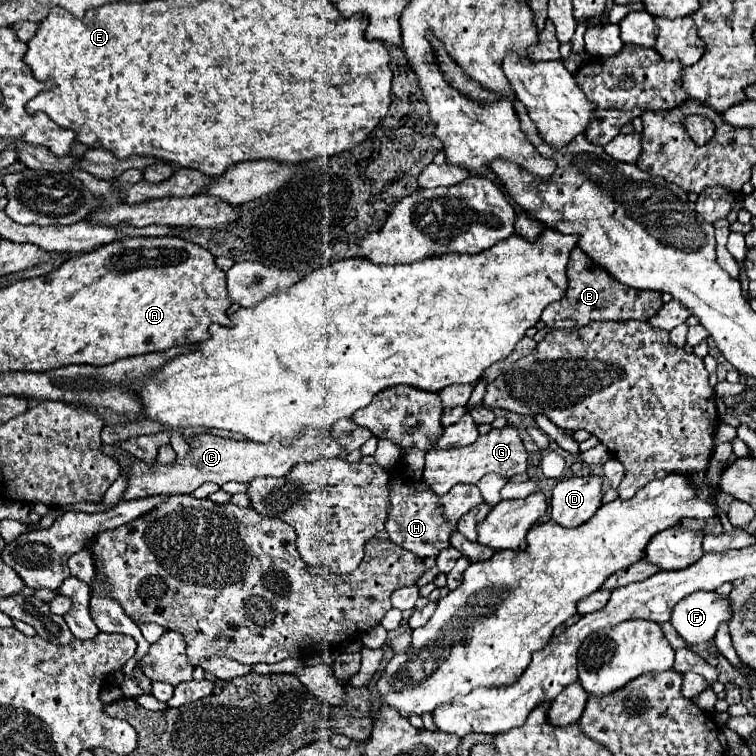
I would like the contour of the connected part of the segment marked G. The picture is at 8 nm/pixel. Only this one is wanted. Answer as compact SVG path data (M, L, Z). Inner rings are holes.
M507 425L503 429L491 429L489 435L481 435L473 445L455 449L431 449L425 453L425 467L421 475L419 489L431 489L437 495L445 495L457 483L477 483L487 473L497 473L501 477L513 477L527 471L527 451L515 427Z

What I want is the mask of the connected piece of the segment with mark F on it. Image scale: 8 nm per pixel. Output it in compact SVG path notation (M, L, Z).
M697 591L681 599L673 607L671 625L673 629L689 643L707 643L715 637L717 627L725 621L731 621L731 607L727 597L721 599L717 593Z

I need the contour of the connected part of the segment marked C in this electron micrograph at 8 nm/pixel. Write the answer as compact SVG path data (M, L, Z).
M307 429L301 437L293 439L291 445L281 443L255 443L255 441L233 441L215 437L211 433L199 433L189 443L189 453L183 459L177 459L173 465L161 465L155 461L147 465L131 457L129 475L127 475L127 489L121 499L141 499L151 495L171 495L171 493L193 493L203 483L217 483L223 485L227 481L253 481L255 477L283 477L295 467L297 463L309 463L323 457L339 457L343 449L337 445L335 439L323 437L319 429Z

